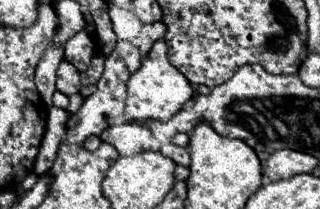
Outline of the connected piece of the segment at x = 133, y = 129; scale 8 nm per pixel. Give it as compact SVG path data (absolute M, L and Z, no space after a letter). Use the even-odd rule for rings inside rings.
M137 122L113 124L101 134L101 140L113 144L121 156L135 156L143 150L159 150L159 142L149 128Z

